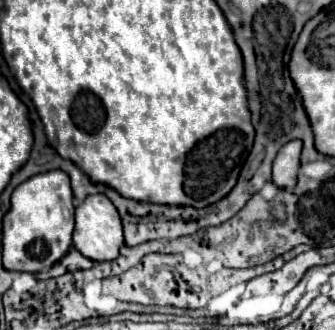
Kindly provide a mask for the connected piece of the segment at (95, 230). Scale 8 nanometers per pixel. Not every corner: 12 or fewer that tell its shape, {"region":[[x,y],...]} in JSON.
{"region":[[104,194],[76,208],[74,248],[114,260],[124,244],[120,216]]}

